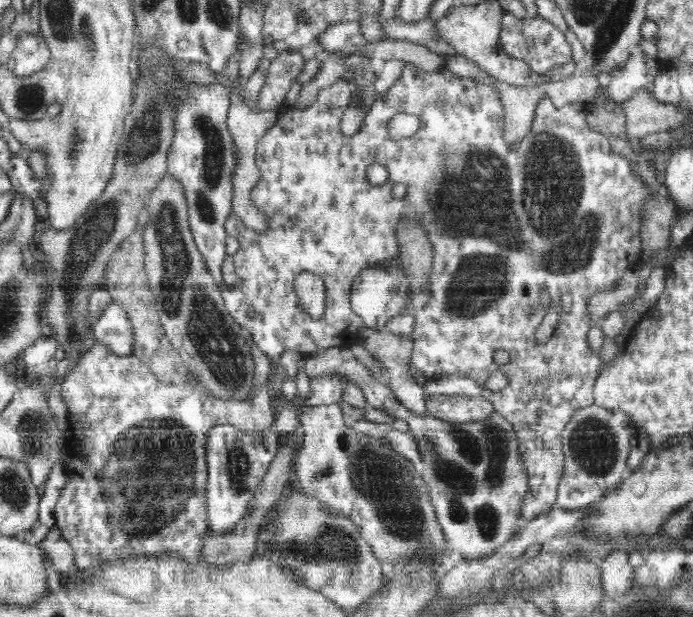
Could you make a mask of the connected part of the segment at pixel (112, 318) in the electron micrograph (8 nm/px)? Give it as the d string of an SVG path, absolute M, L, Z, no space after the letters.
M111 300L96 317L92 327L94 344L99 344L118 356L131 354L134 327L128 321L128 314L117 302Z

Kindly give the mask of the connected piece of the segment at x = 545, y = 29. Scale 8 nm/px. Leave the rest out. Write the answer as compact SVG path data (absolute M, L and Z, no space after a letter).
M504 12L497 40L497 50L505 53L512 61L526 63L534 72L544 74L556 66L573 61L572 50L565 39L565 32L552 22L541 18L516 18L512 13Z

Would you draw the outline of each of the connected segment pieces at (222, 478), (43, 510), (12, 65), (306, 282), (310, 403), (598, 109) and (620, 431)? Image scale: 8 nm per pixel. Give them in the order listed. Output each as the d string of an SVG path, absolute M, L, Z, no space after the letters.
M218 424L208 430L206 438L206 462L208 476L206 486L207 524L214 535L233 532L248 512L250 502L264 480L266 470L278 452L278 436L274 426L264 430L240 430L231 424Z
M56 463L44 481L41 489L41 499L39 502L39 523L48 528L57 528L56 519L53 517L55 504L59 499L60 493L67 483L66 467Z
M41 33L22 34L6 65L16 76L27 77L42 70L50 58L49 46Z
M302 272L295 278L295 292L308 314L318 319L322 316L326 301L326 286L322 278L313 273Z
M324 375L319 377L311 377L310 392L306 396L304 403L308 407L342 404L342 396L345 390L346 383L334 375Z
M593 104L586 120L588 120L590 128L605 137L620 137L626 141L630 140L626 133L626 116L622 104L611 113L601 104Z
M596 404L576 410L562 431L565 461L556 506L564 510L584 508L614 489L624 479L630 442L637 431L632 418L617 410L607 410Z

